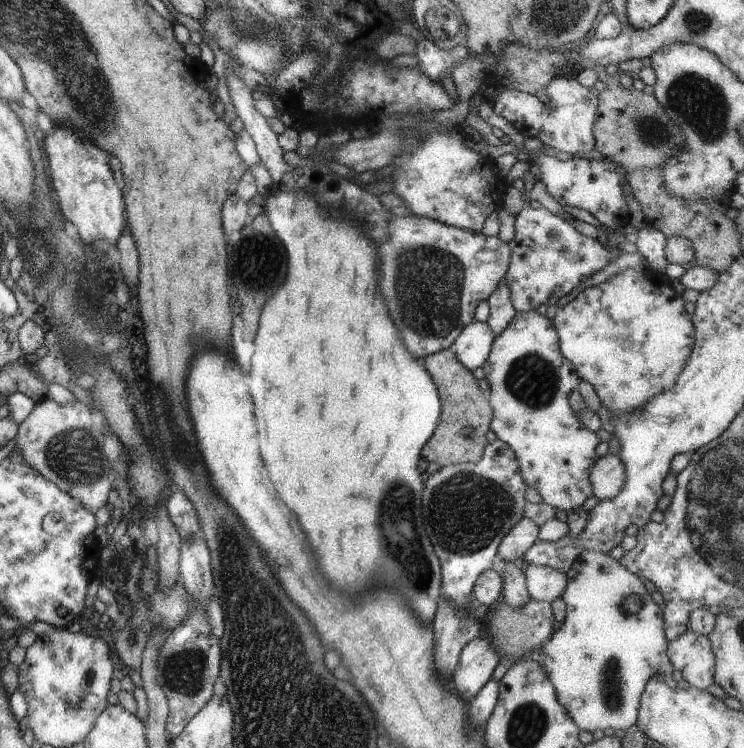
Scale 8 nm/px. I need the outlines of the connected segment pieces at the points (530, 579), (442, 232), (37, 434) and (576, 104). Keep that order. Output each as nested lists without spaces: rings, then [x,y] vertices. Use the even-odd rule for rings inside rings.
[[[529,564],[525,568],[525,588],[534,601],[553,602],[563,593],[566,581],[565,573],[548,566]]]
[[[415,215],[391,218],[387,226],[387,236],[383,244],[377,244],[375,254],[377,266],[383,268],[383,276],[379,274],[377,278],[377,288],[387,302],[387,312],[399,328],[407,352],[423,360],[427,355],[447,349],[461,329],[474,320],[473,312],[477,304],[487,300],[499,280],[504,278],[510,248],[497,236],[485,236],[481,232],[447,226],[443,222]]]
[[[45,398],[35,403],[27,418],[18,424],[14,440],[13,450],[23,456],[23,462],[29,468],[34,468],[61,492],[79,500],[91,514],[108,506],[107,496],[112,488],[108,481],[109,464],[105,460],[101,432],[91,424],[91,414],[83,402],[57,404],[55,400]]]
[[[555,75],[545,87],[545,96],[547,104],[529,93],[502,89],[488,104],[493,114],[505,118],[521,136],[537,138],[540,144],[554,148],[559,156],[574,156],[592,150],[595,146],[592,126],[598,105],[595,94],[579,85],[574,76]]]

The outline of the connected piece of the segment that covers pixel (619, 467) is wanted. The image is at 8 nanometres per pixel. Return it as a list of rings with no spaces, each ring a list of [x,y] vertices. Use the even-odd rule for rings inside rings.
[[[607,453],[597,457],[591,465],[589,482],[593,496],[600,500],[609,500],[619,494],[625,480],[625,468],[618,456]]]

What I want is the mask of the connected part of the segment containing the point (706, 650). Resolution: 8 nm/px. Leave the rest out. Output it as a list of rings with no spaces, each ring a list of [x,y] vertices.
[[[685,630],[675,640],[668,641],[666,653],[670,664],[681,672],[689,686],[706,690],[713,684],[715,658],[707,636]]]

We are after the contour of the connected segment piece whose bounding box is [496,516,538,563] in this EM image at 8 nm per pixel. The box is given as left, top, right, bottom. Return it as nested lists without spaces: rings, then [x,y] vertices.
[[[527,517],[521,518],[503,538],[496,548],[496,556],[503,562],[520,562],[537,538],[538,525]]]

